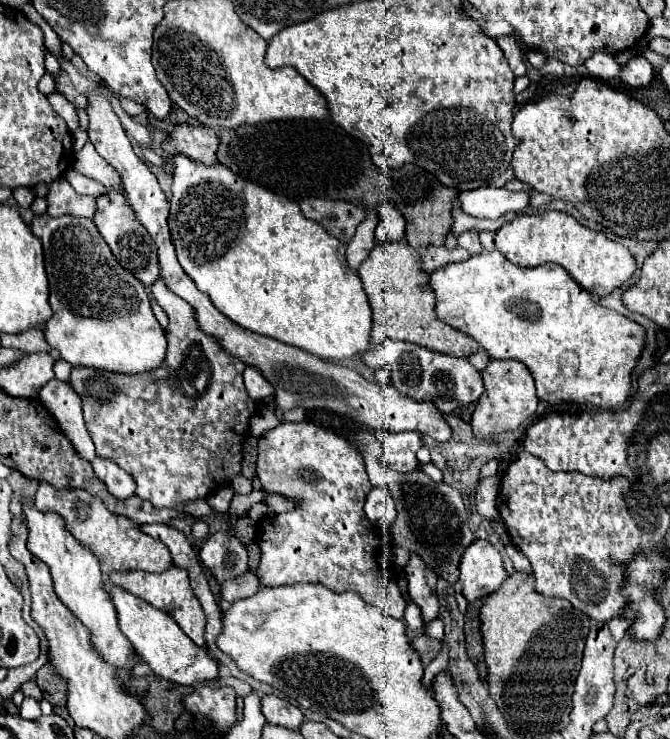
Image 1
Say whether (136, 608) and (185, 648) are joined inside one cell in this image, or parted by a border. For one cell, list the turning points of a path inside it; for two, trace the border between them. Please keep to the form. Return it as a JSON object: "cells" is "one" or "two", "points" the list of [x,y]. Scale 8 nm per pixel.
{"cells":"one","points":[[162,634]]}

